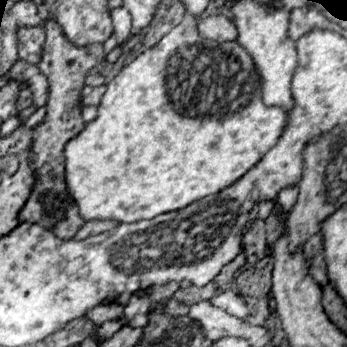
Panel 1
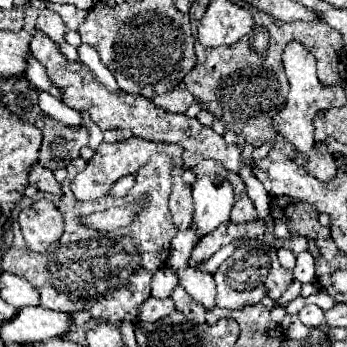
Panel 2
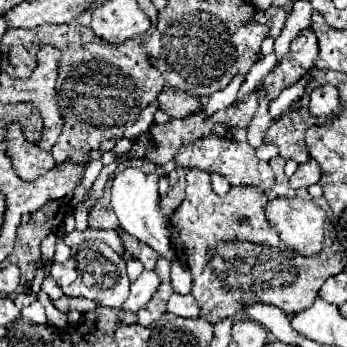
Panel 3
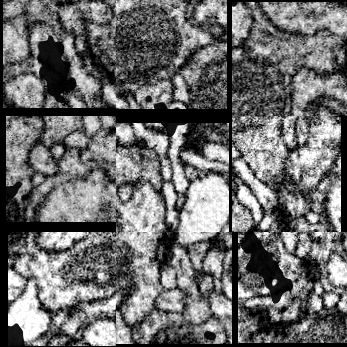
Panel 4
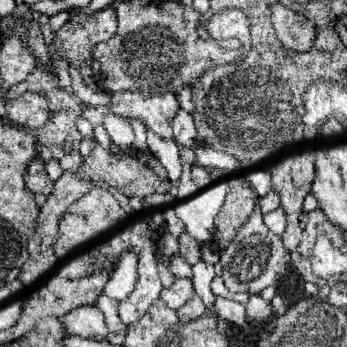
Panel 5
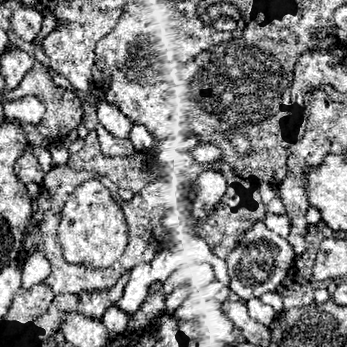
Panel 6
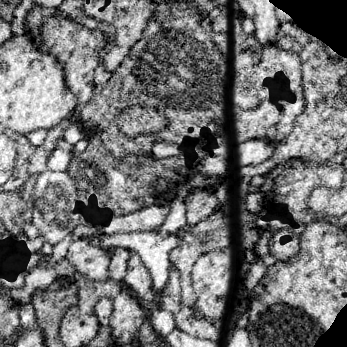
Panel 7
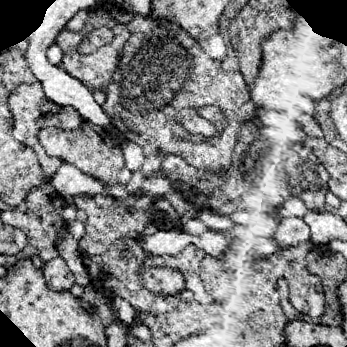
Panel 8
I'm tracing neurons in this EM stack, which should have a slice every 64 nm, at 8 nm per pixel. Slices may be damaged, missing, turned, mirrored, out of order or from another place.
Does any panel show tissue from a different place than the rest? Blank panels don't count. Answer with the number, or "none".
1

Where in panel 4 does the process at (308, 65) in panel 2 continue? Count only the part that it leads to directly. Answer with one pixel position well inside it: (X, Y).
(307, 87)

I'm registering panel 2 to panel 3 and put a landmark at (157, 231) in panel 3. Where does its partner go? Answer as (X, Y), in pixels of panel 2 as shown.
(189, 231)

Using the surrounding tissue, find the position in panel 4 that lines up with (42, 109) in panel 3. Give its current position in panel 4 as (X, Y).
(304, 111)

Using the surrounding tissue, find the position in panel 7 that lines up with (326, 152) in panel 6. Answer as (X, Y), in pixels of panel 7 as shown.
(62, 74)

